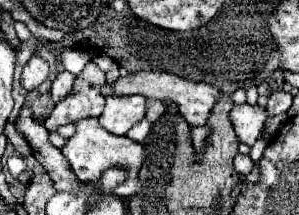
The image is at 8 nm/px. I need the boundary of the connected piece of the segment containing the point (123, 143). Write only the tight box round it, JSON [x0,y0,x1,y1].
[61,118,143,198]

